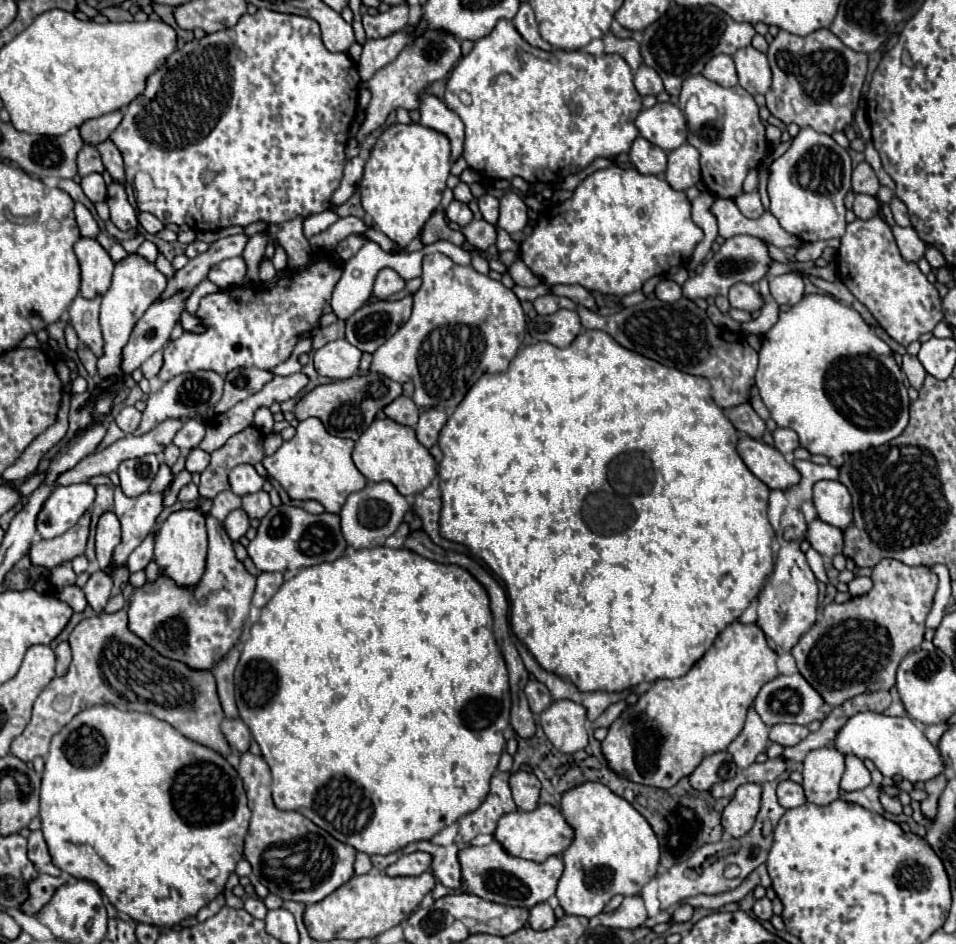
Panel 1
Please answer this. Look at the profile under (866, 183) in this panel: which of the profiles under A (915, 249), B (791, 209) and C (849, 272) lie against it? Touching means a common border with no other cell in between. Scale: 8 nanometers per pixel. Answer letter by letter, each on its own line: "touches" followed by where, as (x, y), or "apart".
A: apart
B: touches (851, 179)
C: apart

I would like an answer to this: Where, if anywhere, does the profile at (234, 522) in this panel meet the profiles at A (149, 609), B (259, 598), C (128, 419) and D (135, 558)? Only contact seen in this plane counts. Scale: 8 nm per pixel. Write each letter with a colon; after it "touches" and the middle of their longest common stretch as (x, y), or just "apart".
A: touches (226, 533)
B: apart
C: apart
D: apart

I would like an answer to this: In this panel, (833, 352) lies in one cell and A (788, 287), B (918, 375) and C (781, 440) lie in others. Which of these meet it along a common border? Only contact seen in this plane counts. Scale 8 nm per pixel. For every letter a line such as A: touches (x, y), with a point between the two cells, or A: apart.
A: touches (798, 301)
B: touches (903, 373)
C: touches (792, 430)

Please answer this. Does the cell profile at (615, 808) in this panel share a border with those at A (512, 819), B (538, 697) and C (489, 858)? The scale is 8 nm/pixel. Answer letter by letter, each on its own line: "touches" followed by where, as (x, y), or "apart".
A: touches (568, 826)
B: apart
C: touches (561, 874)

